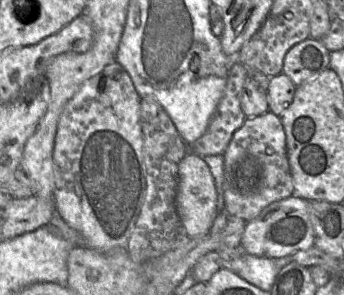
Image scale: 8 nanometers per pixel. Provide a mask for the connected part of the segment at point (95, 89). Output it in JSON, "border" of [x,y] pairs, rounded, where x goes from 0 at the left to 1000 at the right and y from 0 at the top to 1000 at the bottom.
{"border":[[[331,207],[311,220],[288,254],[259,264],[233,292],[218,322],[186,363],[172,400],[154,505],[154,675],[163,732],[189,749],[238,800],[247,824],[241,834],[285,851],[320,851],[369,834],[372,810],[390,773],[424,658],[424,597],[416,546],[416,454],[407,420],[407,346],[410,329],[404,325],[375,247],[343,207]]]}

